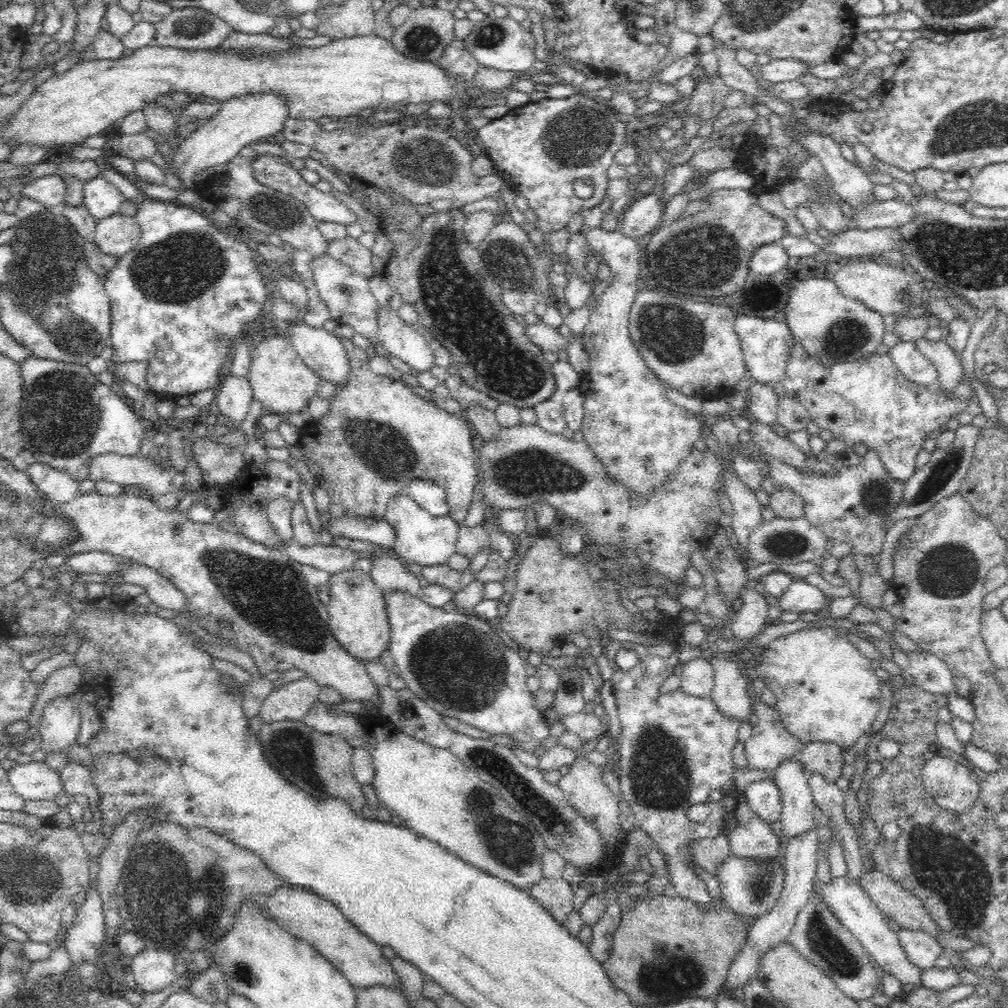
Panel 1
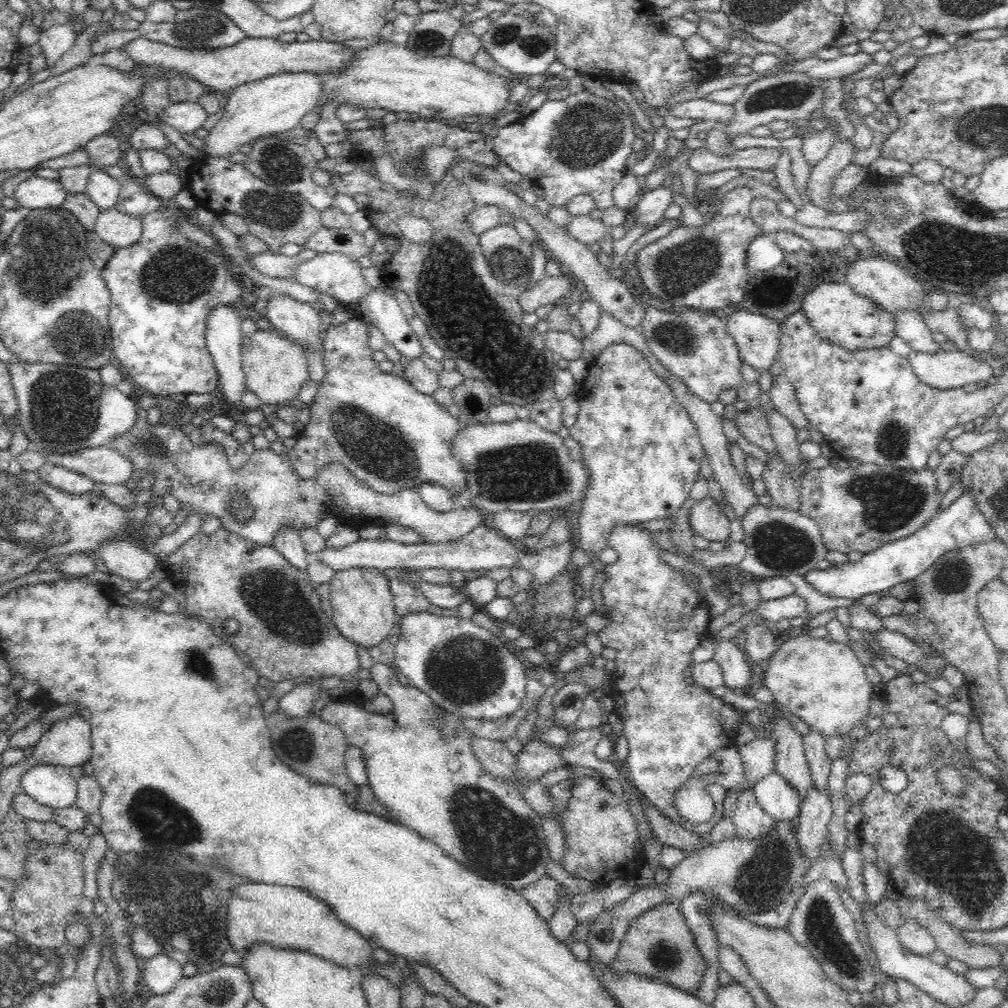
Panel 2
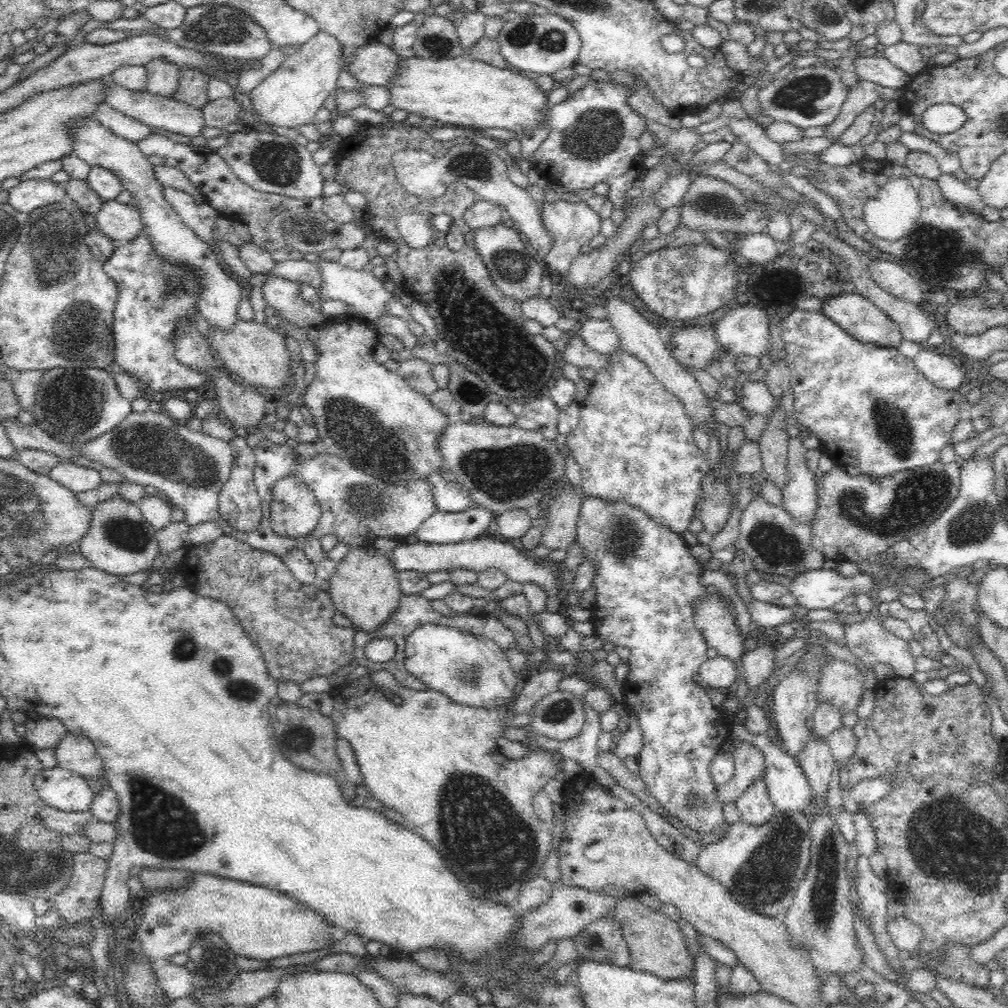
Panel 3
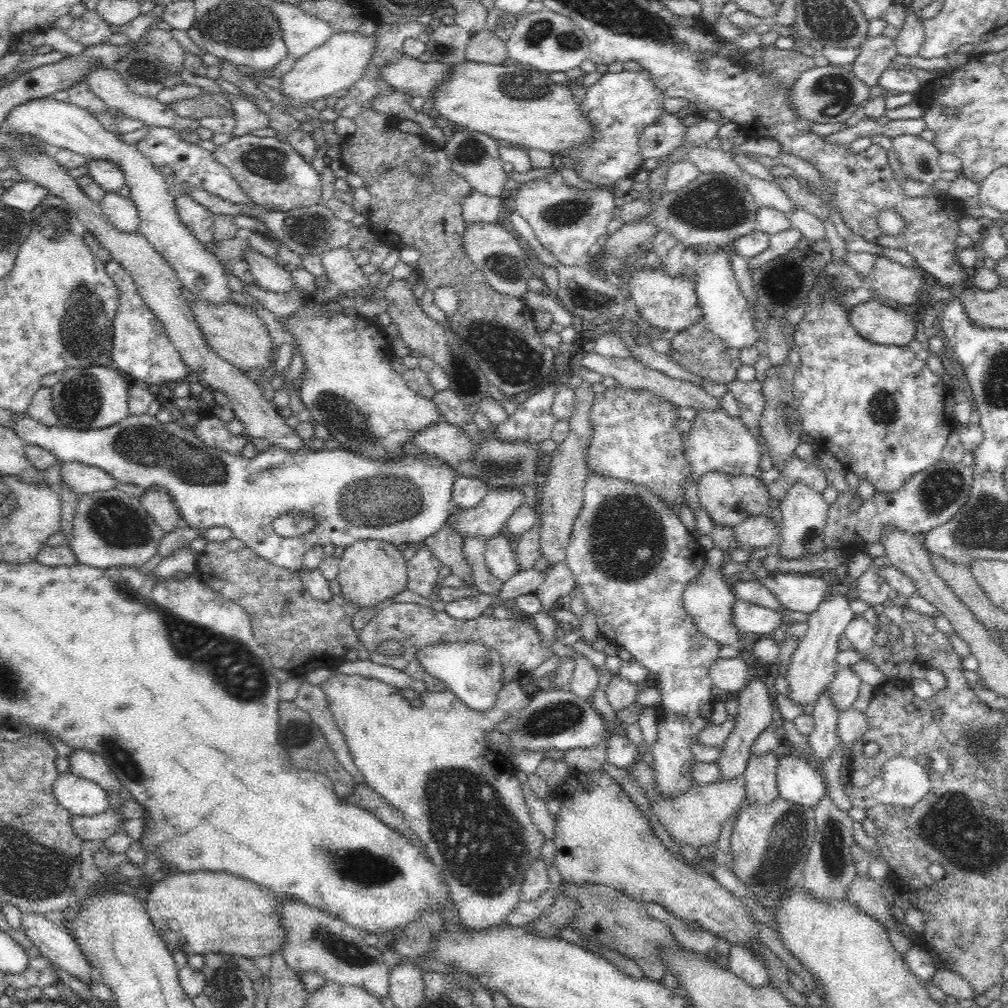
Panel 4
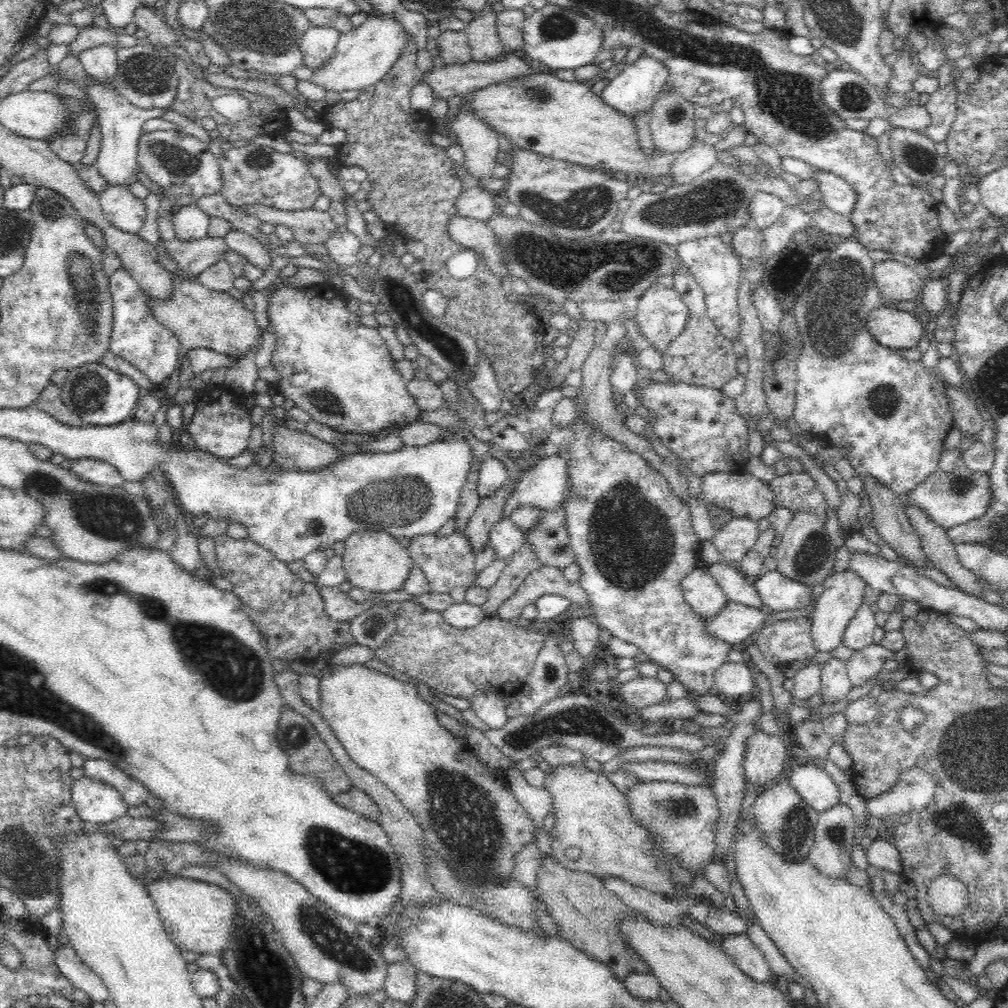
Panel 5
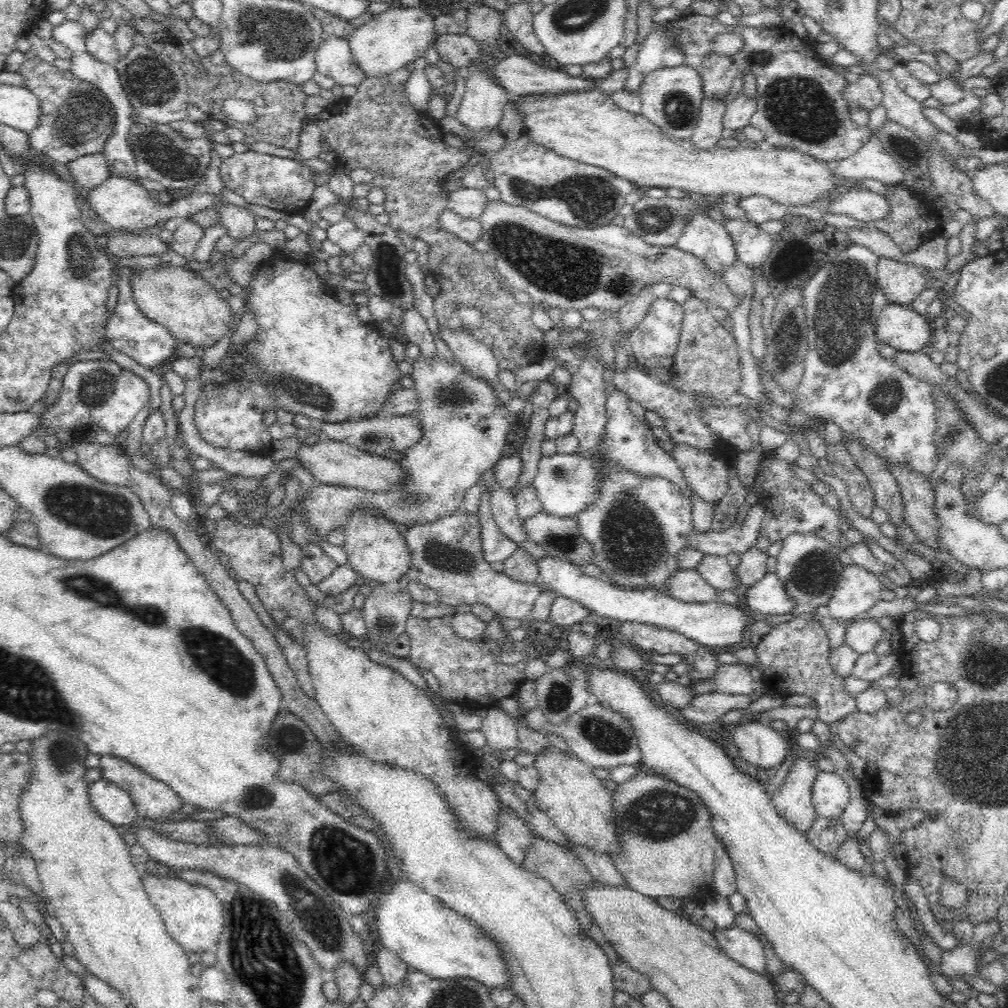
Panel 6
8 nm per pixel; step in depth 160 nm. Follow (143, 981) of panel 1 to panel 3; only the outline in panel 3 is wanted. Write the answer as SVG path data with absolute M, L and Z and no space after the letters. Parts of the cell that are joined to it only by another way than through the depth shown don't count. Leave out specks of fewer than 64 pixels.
M174 963L166 964L157 970L159 985L165 990L166 996L177 999L193 994L196 989L196 976L194 972L186 969L184 965Z

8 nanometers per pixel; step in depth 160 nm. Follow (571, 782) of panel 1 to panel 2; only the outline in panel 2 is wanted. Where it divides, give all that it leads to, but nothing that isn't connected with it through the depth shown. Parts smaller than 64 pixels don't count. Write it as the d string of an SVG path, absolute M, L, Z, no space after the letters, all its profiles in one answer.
M595 777L576 779L572 783L568 808L560 816L565 843L560 863L564 870L572 878L588 880L595 886L604 886L616 879L637 878L646 856L637 820L629 805L596 782Z

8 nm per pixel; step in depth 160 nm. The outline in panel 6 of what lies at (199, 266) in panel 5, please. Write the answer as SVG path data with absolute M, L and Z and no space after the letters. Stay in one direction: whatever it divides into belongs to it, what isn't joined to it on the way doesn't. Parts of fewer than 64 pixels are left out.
M116 236L109 238L106 246L100 248L104 255L110 258L134 258L134 256L152 256L162 254L171 246L163 244L158 237L149 236Z

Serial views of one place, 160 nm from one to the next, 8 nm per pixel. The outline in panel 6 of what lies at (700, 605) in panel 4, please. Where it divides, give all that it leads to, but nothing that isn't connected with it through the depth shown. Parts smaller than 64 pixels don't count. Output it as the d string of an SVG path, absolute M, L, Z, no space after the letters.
M678 570L665 582L667 594L684 603L708 603L716 600L715 590L693 570Z

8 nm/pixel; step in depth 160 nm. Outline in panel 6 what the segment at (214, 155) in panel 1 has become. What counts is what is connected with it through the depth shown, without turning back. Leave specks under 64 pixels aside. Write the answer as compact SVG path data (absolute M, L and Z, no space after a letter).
M397 7L374 14L373 18L355 29L349 40L353 60L370 77L385 76L405 64L415 63L426 56L439 34L435 25L436 16L421 8Z

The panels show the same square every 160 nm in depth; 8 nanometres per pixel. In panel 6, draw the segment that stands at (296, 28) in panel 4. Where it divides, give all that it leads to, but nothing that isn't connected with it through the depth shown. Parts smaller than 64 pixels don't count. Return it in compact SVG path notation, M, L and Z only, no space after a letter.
M327 36L315 56L317 72L333 78L336 85L357 87L370 75L357 66L353 60L349 42L340 37Z

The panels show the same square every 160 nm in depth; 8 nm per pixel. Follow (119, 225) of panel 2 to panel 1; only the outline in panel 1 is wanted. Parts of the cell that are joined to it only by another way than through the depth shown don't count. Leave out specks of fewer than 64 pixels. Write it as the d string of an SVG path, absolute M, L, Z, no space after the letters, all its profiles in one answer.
M118 212L96 224L95 244L104 254L117 259L139 244L141 231L136 218Z

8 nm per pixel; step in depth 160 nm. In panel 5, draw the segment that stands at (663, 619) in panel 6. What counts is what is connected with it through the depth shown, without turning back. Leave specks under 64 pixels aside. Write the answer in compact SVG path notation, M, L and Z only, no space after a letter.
M728 601L715 616L699 616L699 620L713 640L733 646L763 629L767 616L760 610Z

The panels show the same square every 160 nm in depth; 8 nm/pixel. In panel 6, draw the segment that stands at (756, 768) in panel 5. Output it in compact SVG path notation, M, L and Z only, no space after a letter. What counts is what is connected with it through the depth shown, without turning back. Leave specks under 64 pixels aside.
M750 722L738 723L736 726L731 727L730 736L732 736L734 744L738 747L741 761L748 762L754 766L762 768L779 768L783 764L784 758L790 754L793 747L790 739L783 733L774 730L766 723Z

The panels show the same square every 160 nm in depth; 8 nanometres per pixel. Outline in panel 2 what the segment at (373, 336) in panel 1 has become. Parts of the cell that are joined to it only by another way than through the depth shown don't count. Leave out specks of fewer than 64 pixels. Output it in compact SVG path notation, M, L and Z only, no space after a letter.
M340 252L335 253L321 253L312 260L304 260L302 264L298 264L294 268L294 276L300 284L317 289L321 292L340 300L347 308L357 314L358 302L360 298L369 290L368 284L362 277L362 270L364 265L358 258L352 258Z

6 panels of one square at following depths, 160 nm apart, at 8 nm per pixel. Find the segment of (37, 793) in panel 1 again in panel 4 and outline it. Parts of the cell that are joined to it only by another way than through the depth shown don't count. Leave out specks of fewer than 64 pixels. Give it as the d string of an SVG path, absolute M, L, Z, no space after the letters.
M70 772L58 775L53 793L61 806L74 817L101 815L113 808L104 787Z

